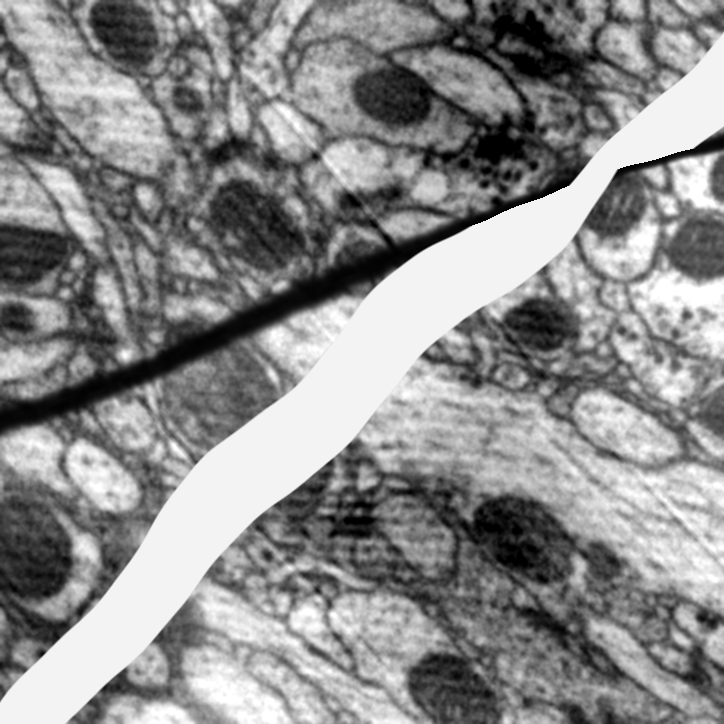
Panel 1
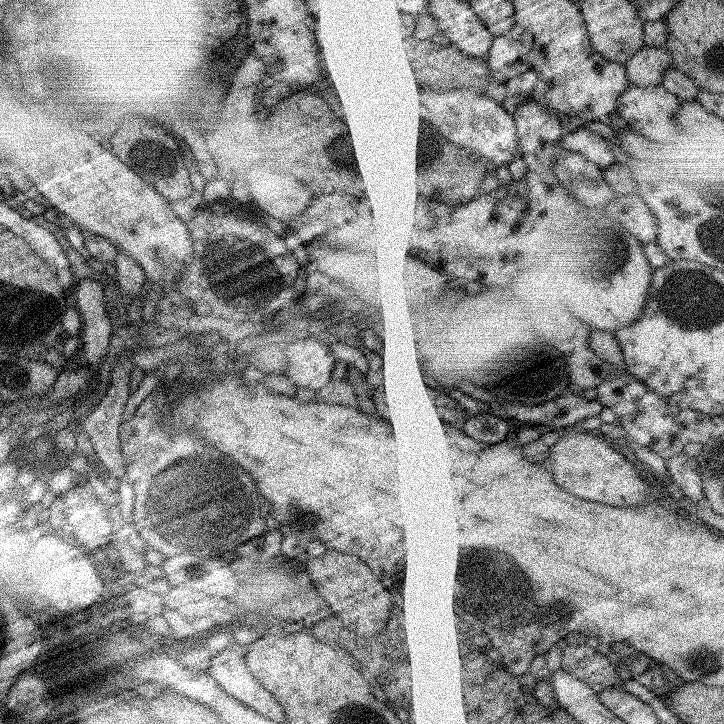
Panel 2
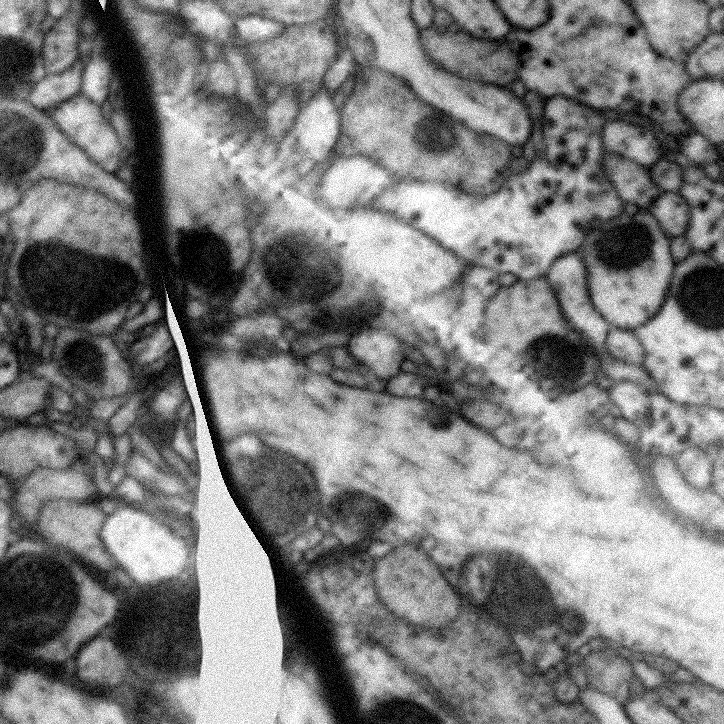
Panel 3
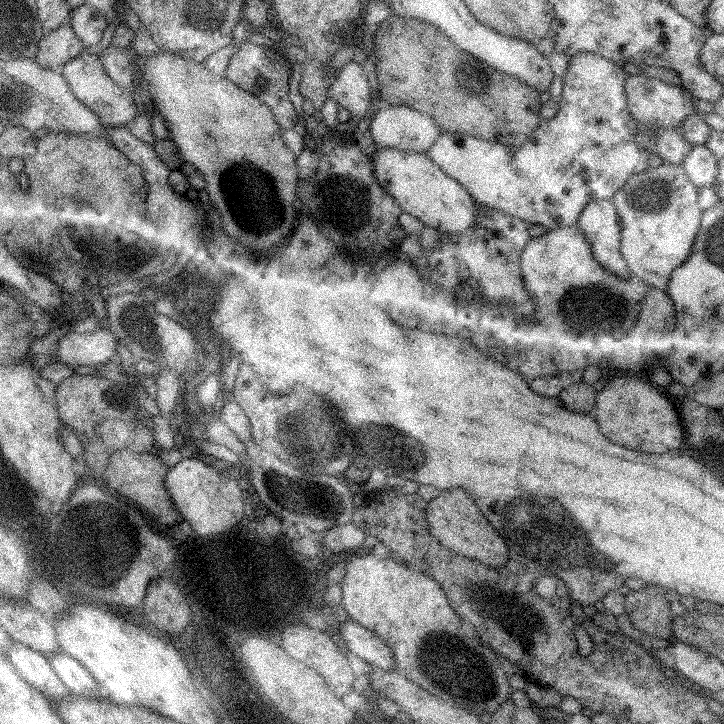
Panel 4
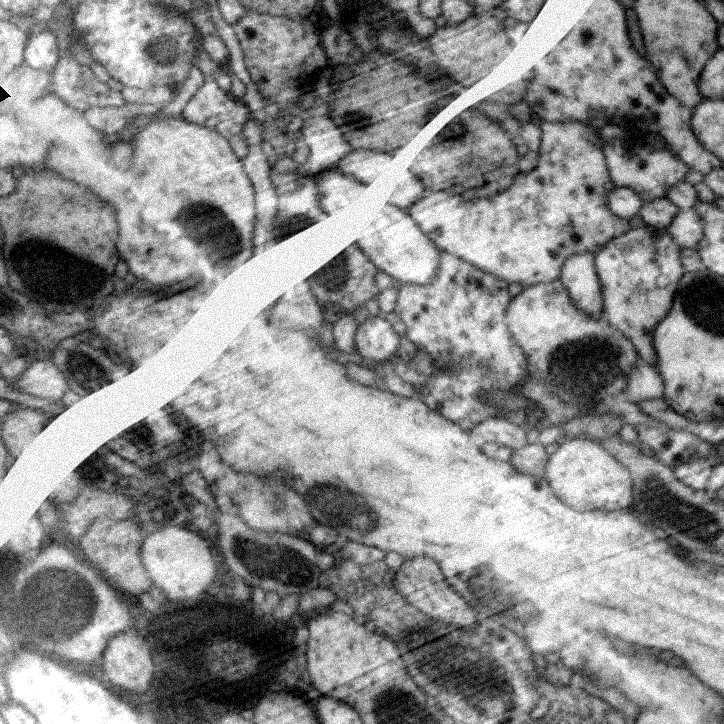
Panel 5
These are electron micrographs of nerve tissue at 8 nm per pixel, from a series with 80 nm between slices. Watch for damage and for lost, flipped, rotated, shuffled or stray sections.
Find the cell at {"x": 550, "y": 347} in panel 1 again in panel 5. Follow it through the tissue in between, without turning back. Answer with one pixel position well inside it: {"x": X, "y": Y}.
{"x": 582, "y": 361}

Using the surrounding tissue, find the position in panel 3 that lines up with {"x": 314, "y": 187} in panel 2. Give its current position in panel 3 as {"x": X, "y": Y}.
{"x": 377, "y": 169}

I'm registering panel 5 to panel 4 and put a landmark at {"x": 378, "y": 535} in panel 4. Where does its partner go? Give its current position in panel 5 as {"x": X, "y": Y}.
{"x": 343, "y": 601}

